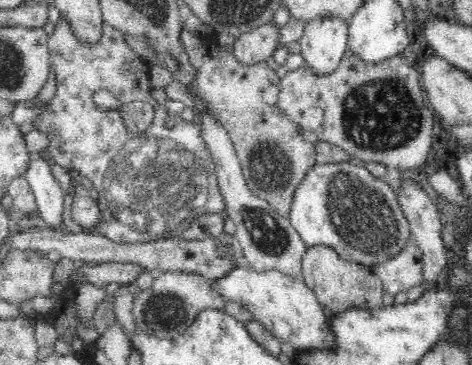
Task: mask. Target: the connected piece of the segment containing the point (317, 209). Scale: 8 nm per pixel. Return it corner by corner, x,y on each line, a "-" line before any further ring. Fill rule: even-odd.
350,162
316,163
308,170
293,195
288,218
307,246
327,245
344,260
361,266
378,268
399,257
413,240
397,192
387,178
375,177

